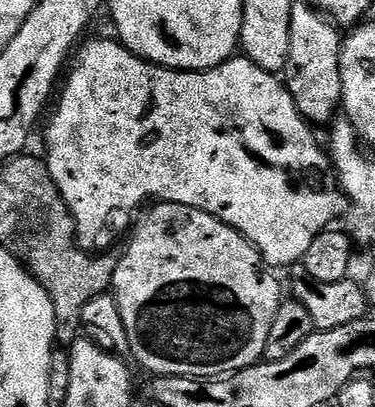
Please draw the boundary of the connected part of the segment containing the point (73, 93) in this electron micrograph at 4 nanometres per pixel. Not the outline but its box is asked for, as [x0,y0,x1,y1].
[44,40,346,268]

